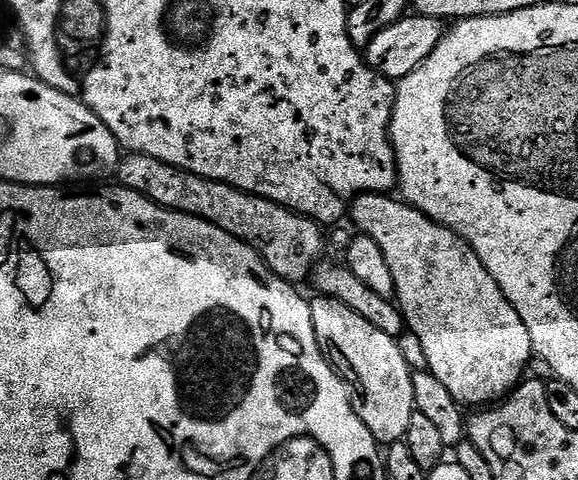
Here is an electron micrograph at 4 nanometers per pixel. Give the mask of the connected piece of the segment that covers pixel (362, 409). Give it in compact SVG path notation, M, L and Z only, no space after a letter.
M315 295L315 298L313 296L310 298L309 304L317 343L327 356L331 366L335 368L336 373L343 378L343 382L351 390L351 402L361 423L365 423L365 427L369 427L369 431L375 436L376 441L384 446L391 447L402 442L409 431L409 419L413 419L417 410L413 399L413 379L411 378L413 370L407 365L402 351L399 350L398 340L385 335L385 331L373 327L373 323L369 323L369 319L365 319L357 311L350 309L343 301Z

